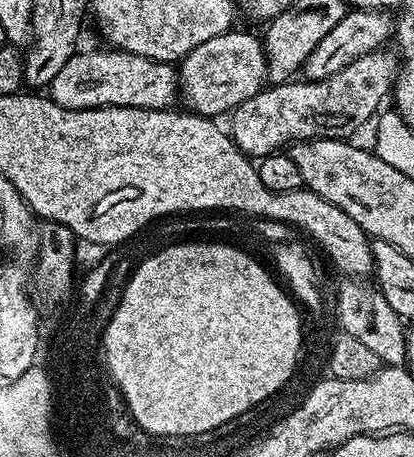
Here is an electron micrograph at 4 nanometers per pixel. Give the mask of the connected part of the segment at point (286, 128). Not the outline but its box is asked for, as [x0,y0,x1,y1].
[230,49,398,157]

